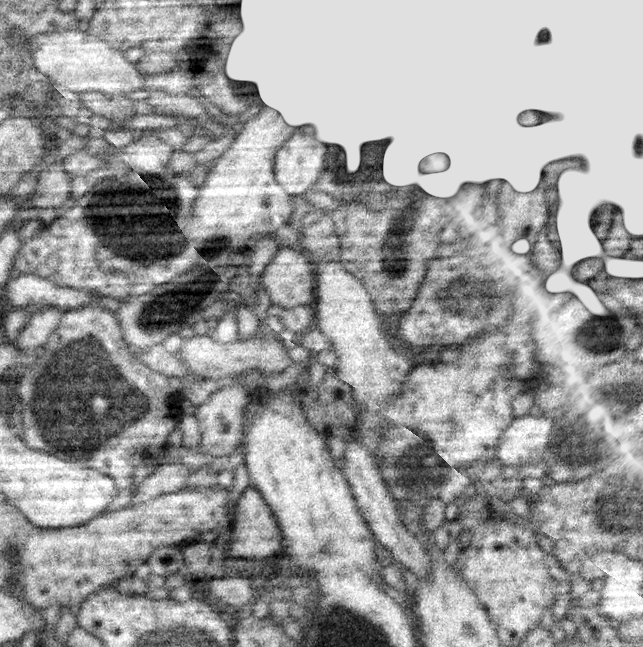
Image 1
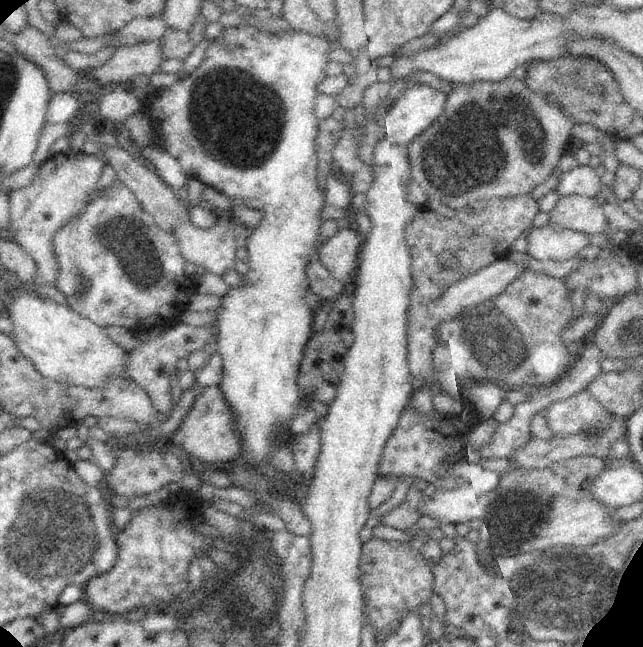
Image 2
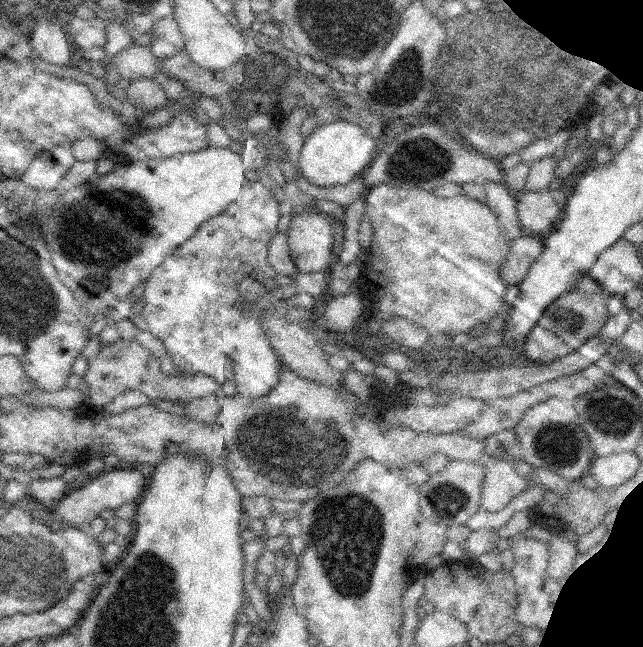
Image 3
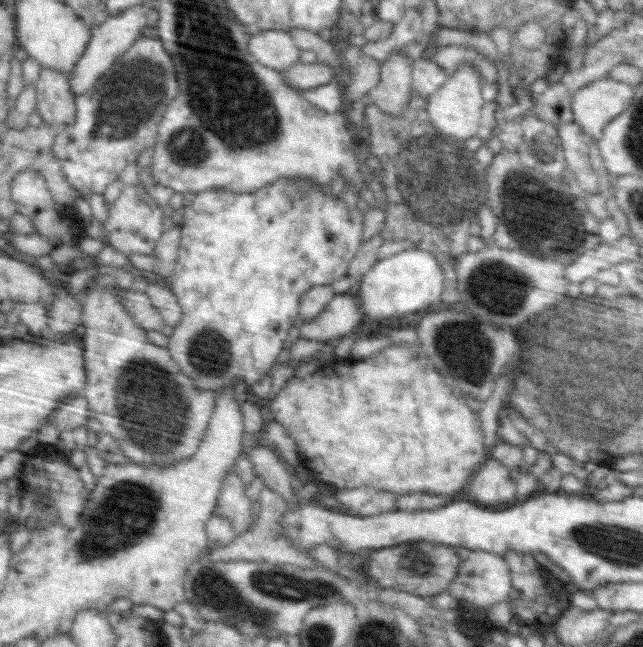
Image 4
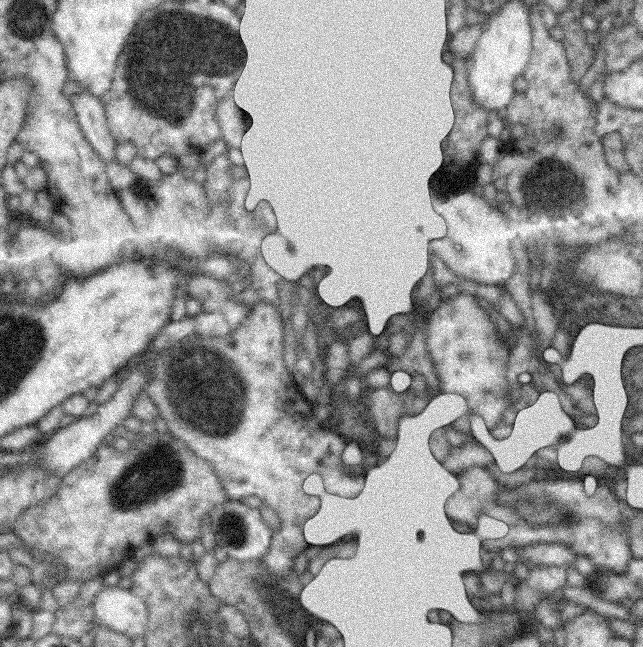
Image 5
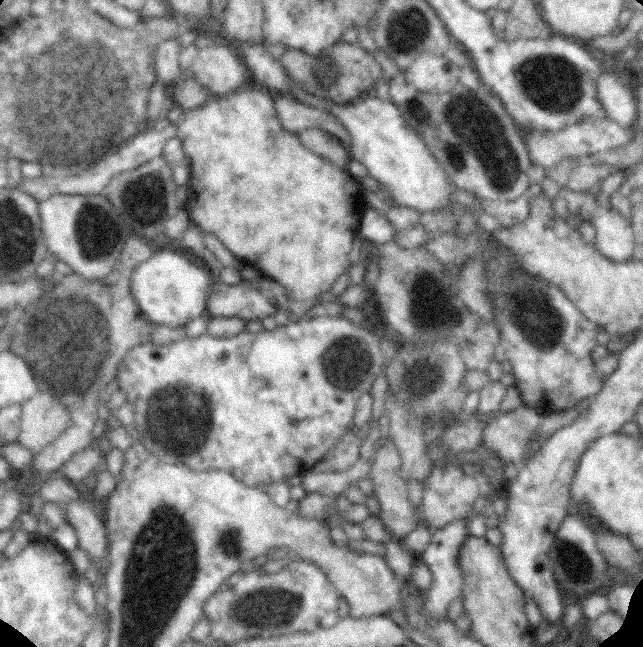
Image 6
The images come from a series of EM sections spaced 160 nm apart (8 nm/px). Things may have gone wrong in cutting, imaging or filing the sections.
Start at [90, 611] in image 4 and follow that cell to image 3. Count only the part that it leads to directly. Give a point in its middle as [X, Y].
[436, 631]

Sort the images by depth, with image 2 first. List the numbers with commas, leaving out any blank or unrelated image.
2, 1, 5, 3, 4, 6

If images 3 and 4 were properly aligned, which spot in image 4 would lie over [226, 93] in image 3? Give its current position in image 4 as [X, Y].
[427, 145]

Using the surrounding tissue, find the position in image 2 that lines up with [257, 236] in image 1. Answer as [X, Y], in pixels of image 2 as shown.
[334, 202]

